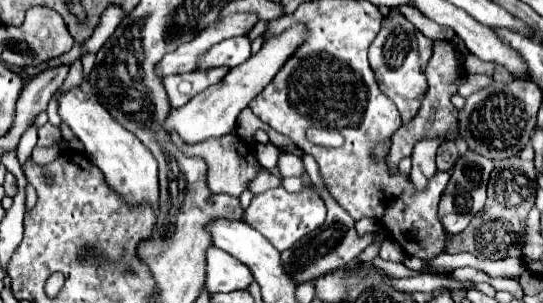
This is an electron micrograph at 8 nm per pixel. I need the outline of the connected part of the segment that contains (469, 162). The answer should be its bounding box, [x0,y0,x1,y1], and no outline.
[439,150,493,234]

